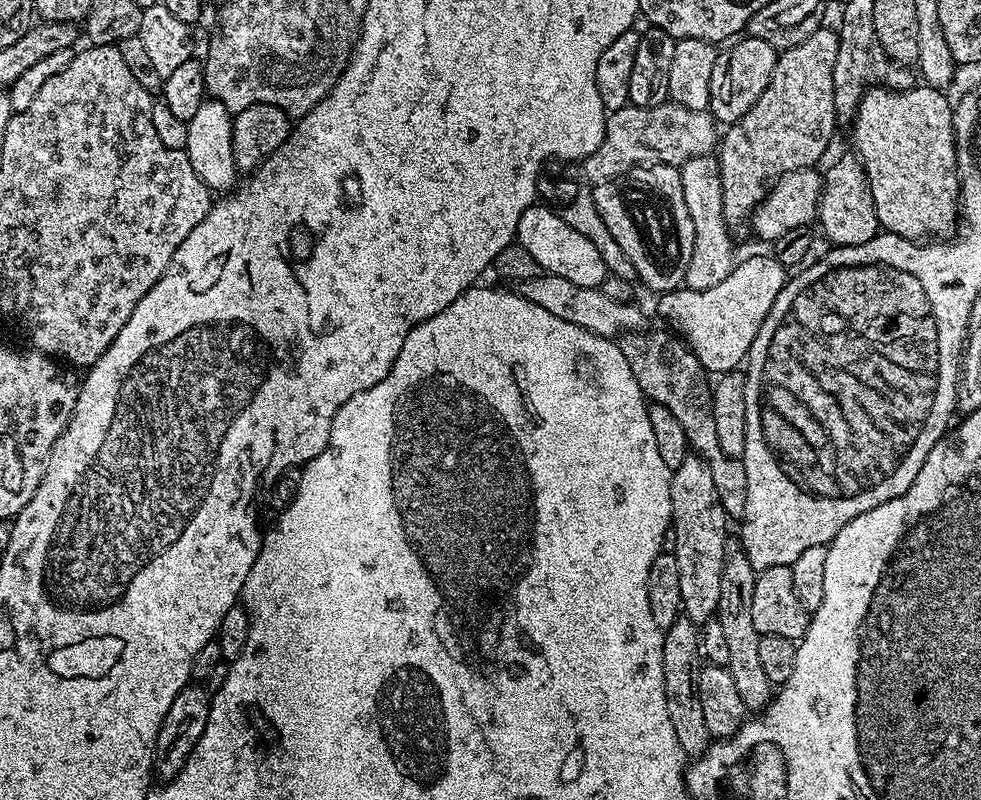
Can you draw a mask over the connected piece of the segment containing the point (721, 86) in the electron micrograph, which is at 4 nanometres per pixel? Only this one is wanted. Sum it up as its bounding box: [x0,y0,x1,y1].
[708,35,777,126]

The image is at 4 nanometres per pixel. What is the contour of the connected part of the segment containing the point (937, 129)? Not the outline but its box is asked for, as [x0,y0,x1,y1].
[851,86,961,242]

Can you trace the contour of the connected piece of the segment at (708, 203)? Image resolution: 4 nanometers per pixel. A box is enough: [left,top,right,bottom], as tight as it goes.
[679,155,738,290]

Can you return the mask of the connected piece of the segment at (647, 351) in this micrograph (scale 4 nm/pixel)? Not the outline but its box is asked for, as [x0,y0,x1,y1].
[619,331,746,521]

